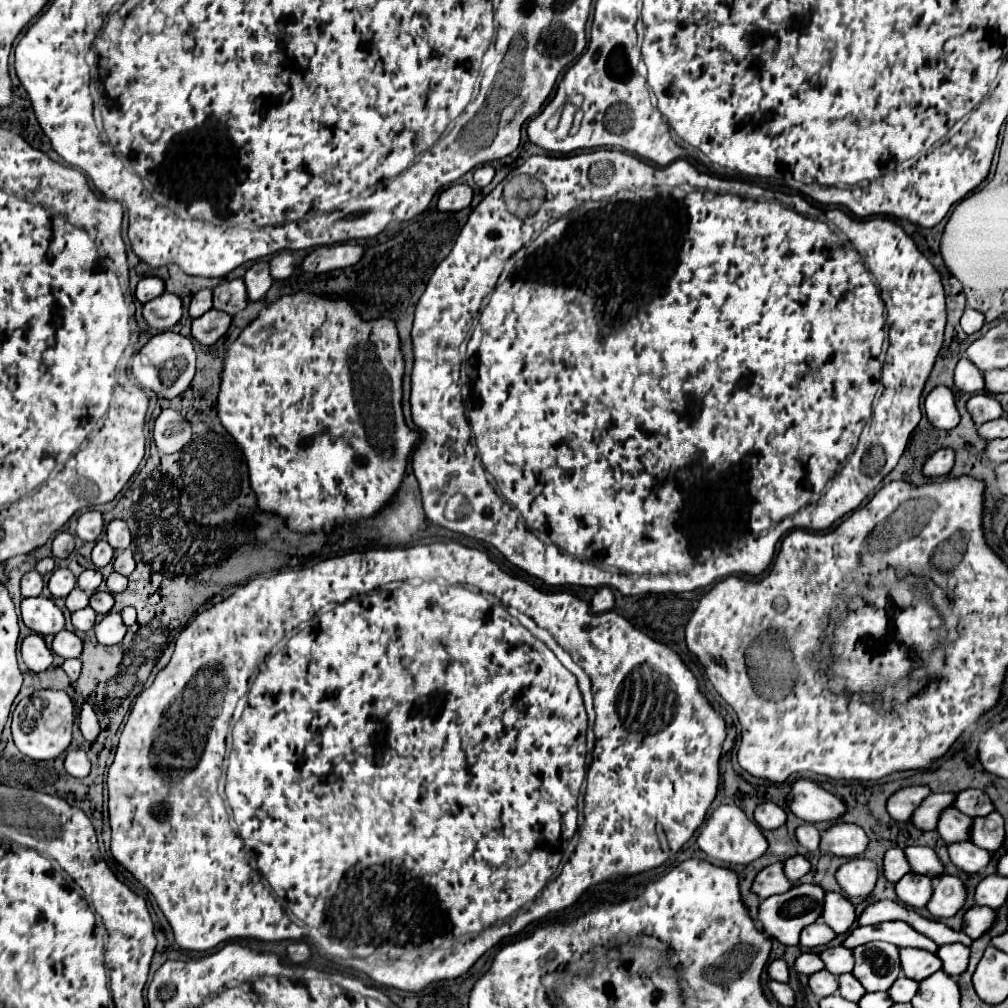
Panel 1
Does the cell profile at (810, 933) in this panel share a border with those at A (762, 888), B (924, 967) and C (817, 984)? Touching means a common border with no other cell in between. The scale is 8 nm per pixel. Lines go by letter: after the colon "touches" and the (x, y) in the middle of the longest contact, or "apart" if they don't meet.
A: apart
B: apart
C: apart

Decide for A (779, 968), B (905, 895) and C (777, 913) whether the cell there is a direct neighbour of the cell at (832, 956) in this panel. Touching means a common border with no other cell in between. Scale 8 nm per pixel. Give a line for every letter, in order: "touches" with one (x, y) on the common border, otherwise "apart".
A: apart
B: apart
C: apart

